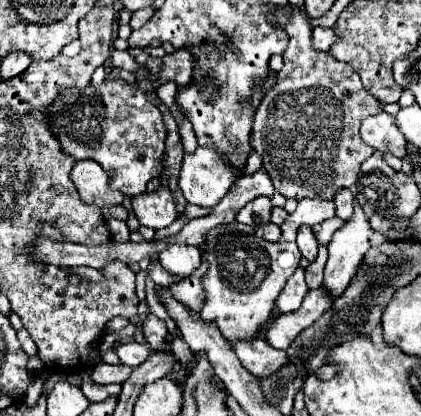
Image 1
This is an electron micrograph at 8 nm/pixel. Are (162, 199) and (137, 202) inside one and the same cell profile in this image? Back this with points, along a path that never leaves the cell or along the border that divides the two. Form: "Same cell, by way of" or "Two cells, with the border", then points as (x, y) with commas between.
Same cell, by way of (160, 202)

